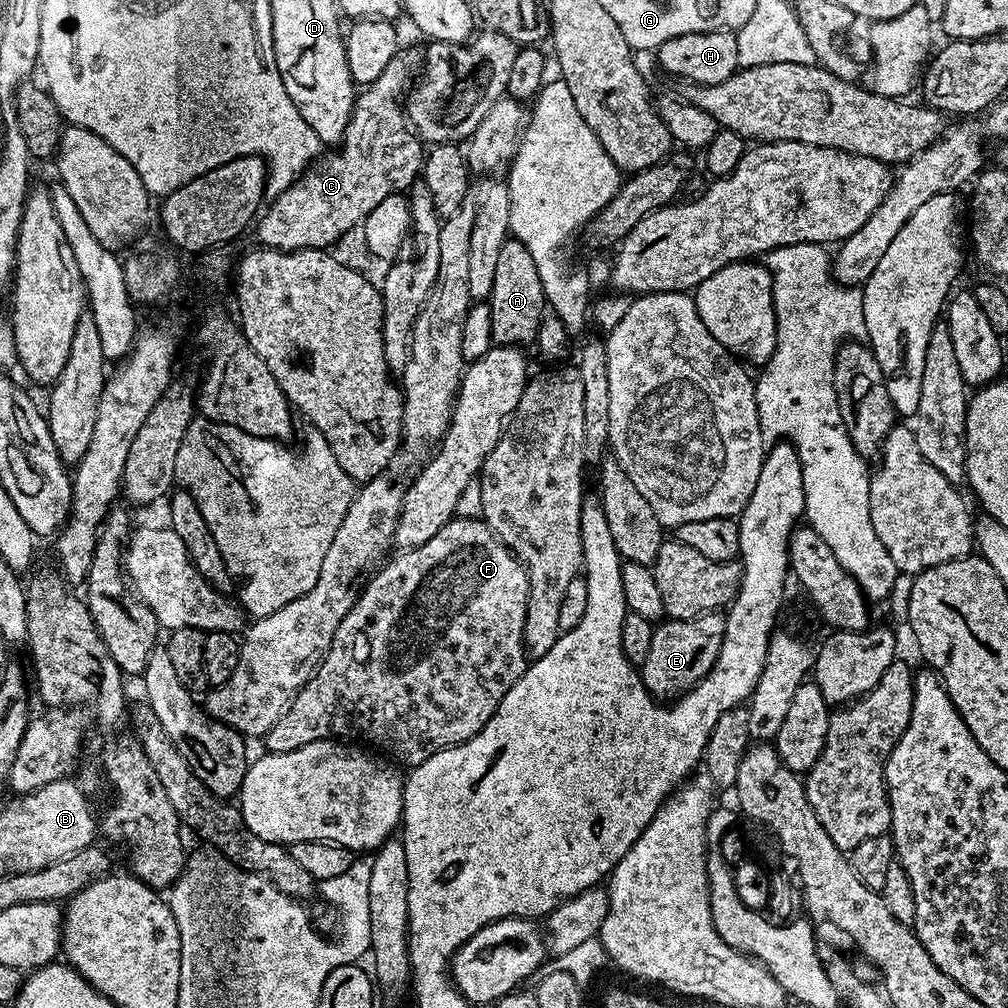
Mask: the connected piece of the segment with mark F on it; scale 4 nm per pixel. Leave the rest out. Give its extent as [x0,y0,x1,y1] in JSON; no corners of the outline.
[262,518,530,766]

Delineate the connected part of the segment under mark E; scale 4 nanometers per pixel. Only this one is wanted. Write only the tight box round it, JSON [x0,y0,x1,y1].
[639,611,726,702]

